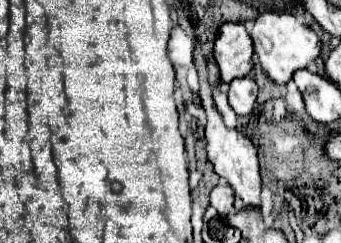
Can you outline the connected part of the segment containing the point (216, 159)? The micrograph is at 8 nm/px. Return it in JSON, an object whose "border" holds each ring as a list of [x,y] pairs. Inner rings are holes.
{"border":[[[195,49],[195,67],[199,73],[199,99],[207,111],[207,129],[205,129],[205,137],[207,137],[207,155],[209,161],[215,167],[215,173],[225,177],[229,181],[229,185],[235,189],[235,211],[241,209],[261,209],[261,177],[259,177],[259,161],[257,161],[257,149],[253,147],[251,139],[247,139],[243,133],[225,127],[213,97],[211,97],[211,85],[209,85],[209,75],[207,75],[207,61],[201,55],[201,49]]]}

